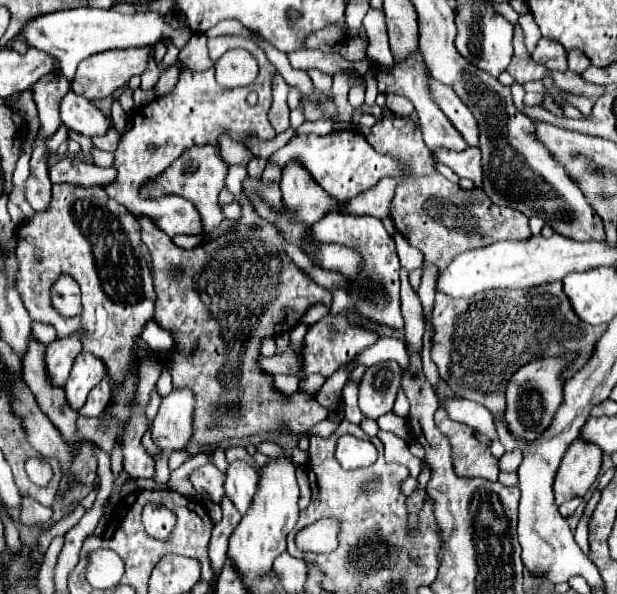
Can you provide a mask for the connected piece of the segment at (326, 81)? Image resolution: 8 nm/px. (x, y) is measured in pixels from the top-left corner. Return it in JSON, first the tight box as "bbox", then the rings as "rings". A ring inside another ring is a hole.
{"bbox":[307,70,333,100],"rings":[[[309,70],[307,72],[314,86],[313,100],[321,100],[323,96],[327,96],[331,90],[333,77],[329,74],[323,74],[321,70]]]}

